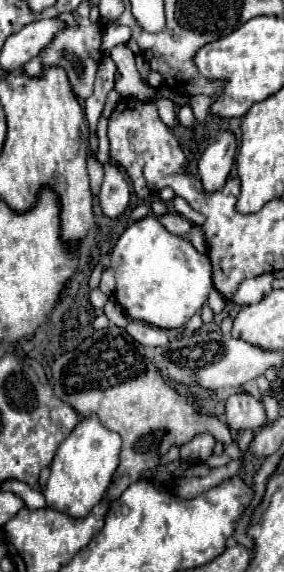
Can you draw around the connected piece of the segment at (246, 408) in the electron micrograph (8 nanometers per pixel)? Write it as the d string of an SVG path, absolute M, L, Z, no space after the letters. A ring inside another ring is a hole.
M235 392L227 398L227 424L233 430L259 430L265 426L263 402L247 392Z

